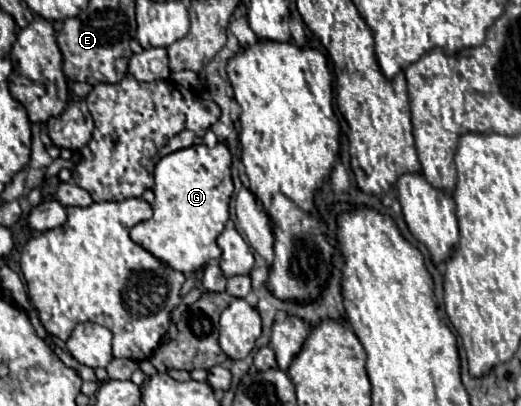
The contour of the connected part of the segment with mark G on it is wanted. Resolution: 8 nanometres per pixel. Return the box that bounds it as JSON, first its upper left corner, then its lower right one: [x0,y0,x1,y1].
[130,142,234,274]

